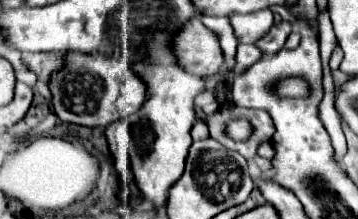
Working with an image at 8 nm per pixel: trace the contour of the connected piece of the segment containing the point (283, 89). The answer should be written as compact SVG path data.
M286 78L282 80L278 86L276 86L278 94L280 96L308 96L308 84L304 80L298 80L298 78Z

